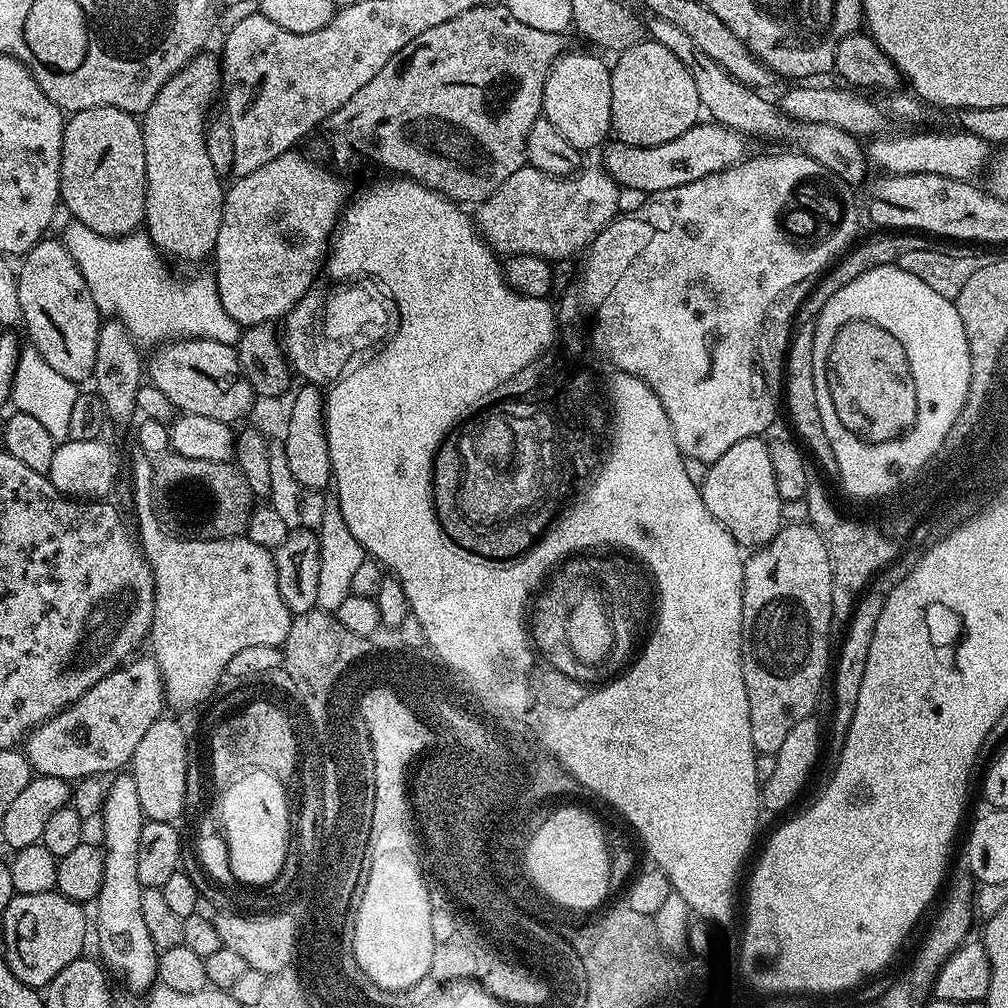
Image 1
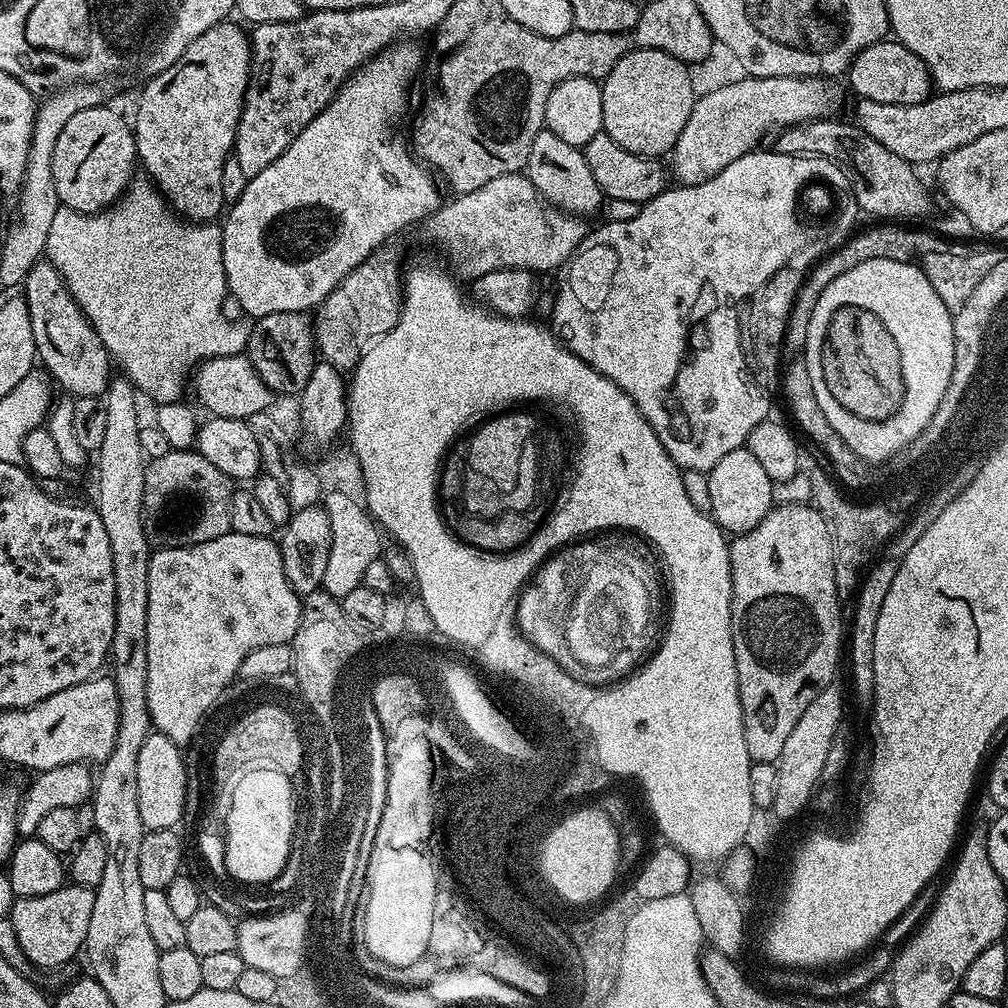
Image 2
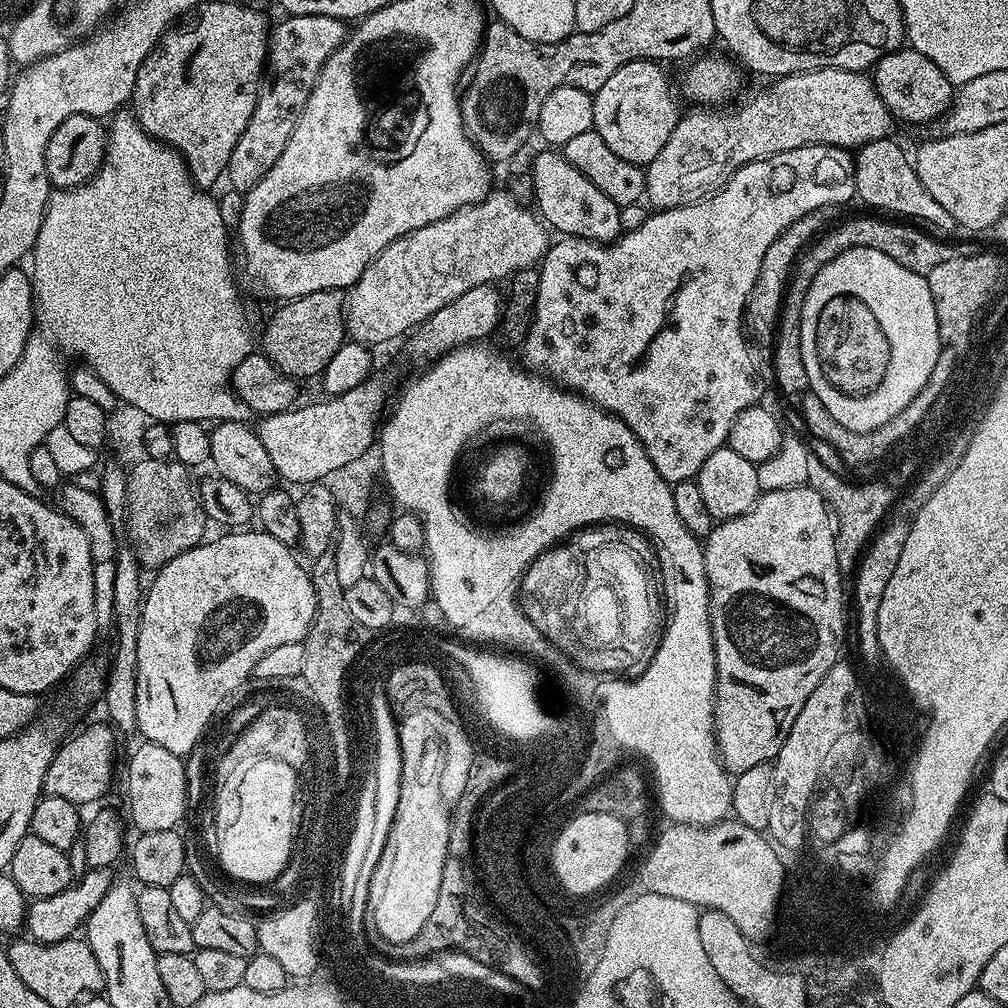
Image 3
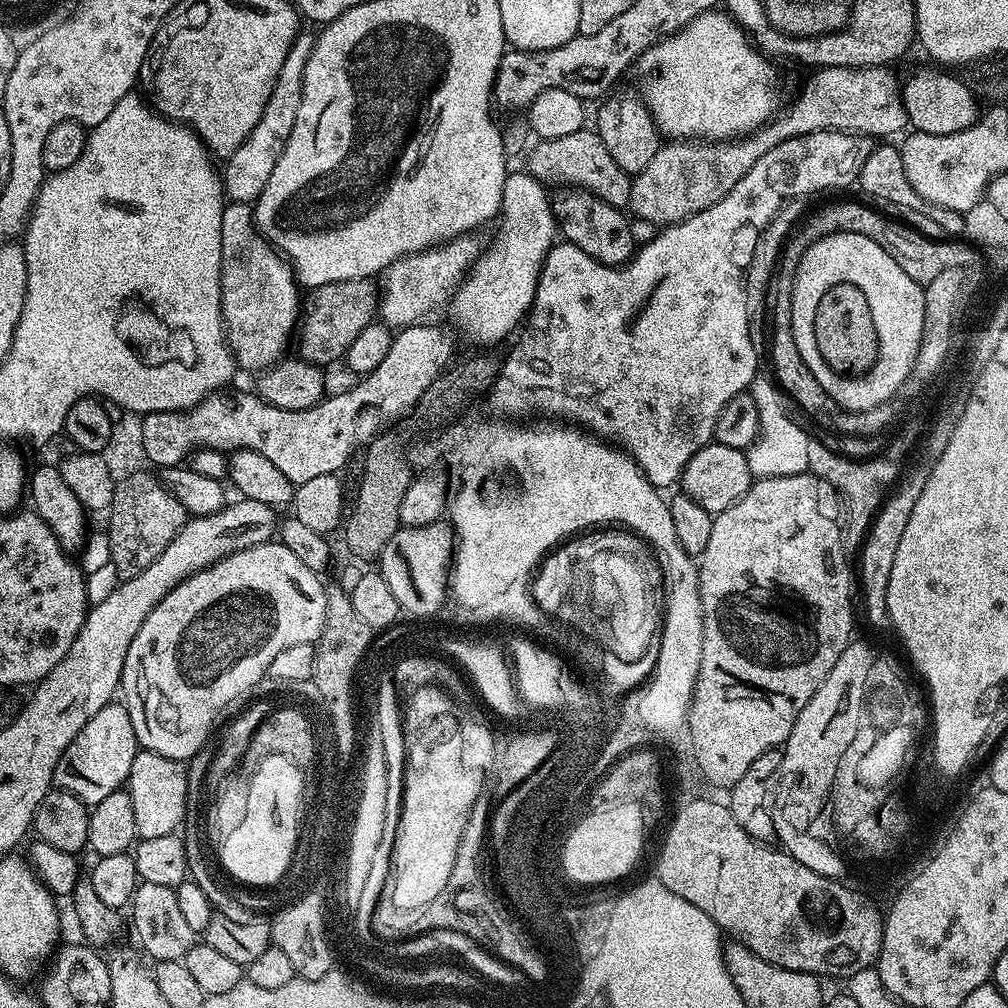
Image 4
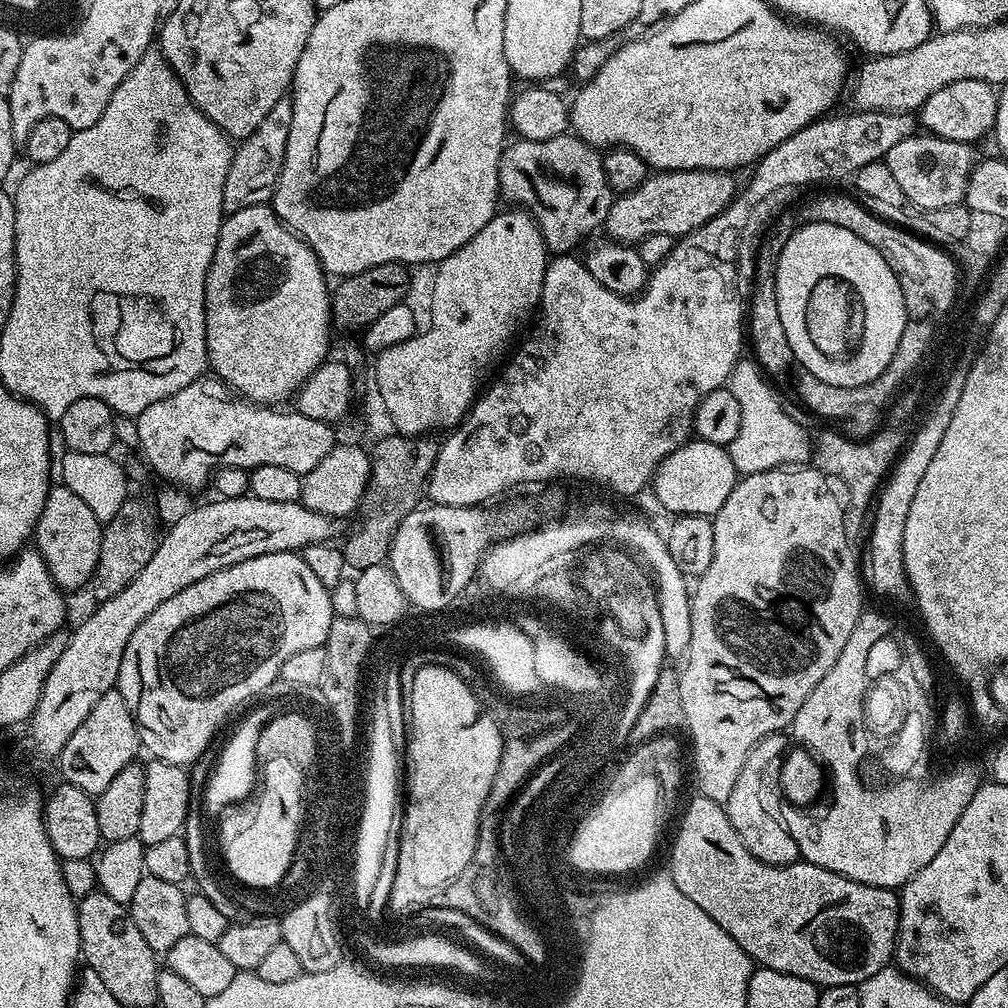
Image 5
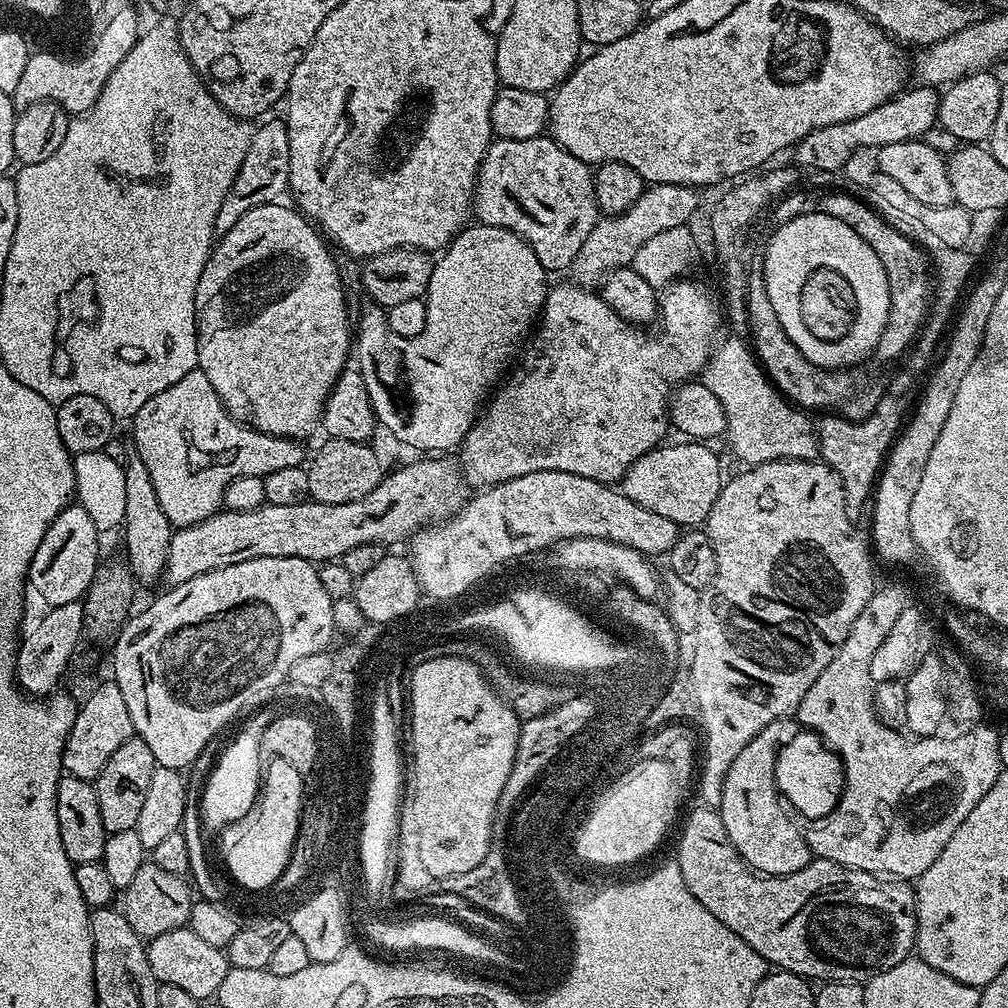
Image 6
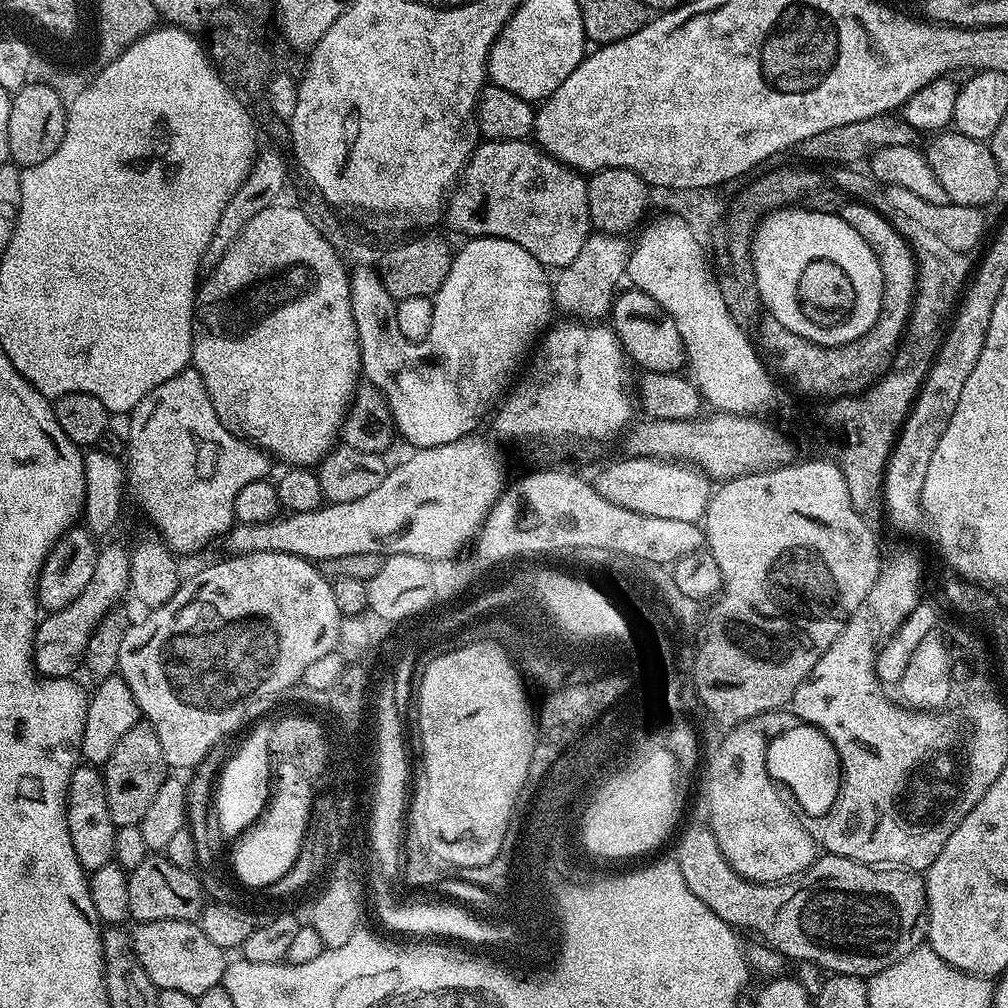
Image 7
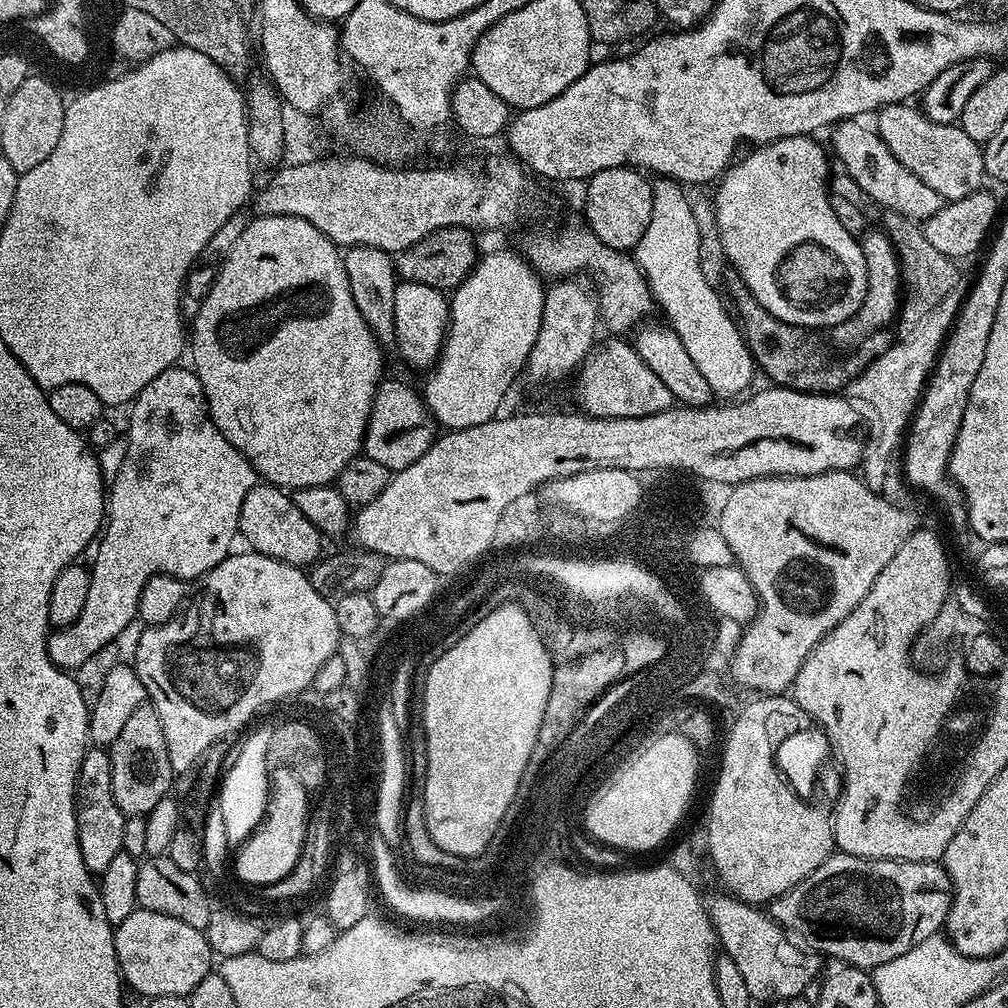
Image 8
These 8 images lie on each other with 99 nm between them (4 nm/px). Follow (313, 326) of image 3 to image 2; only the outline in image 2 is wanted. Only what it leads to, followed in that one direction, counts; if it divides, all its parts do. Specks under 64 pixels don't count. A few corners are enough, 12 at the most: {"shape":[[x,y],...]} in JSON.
{"shape":[[275,312],[246,349],[274,394],[295,397],[318,363],[313,317]]}

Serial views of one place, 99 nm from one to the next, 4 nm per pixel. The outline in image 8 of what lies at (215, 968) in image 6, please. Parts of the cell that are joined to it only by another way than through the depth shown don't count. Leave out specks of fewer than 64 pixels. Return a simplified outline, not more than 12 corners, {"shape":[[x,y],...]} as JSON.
{"shape":[[139,906],[115,925],[123,983],[189,997],[214,968],[201,929]]}

